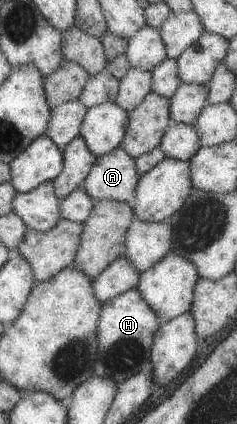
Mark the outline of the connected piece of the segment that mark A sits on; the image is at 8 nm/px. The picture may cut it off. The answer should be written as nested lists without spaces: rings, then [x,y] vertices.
[[[117,146],[96,157],[80,187],[94,201],[115,200],[129,203],[139,177],[133,158]]]

